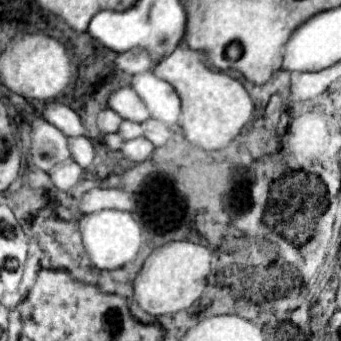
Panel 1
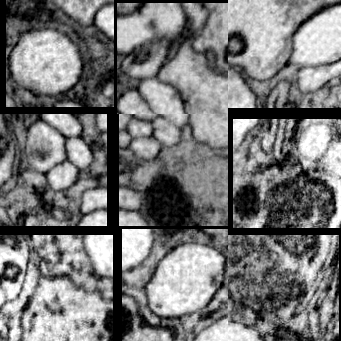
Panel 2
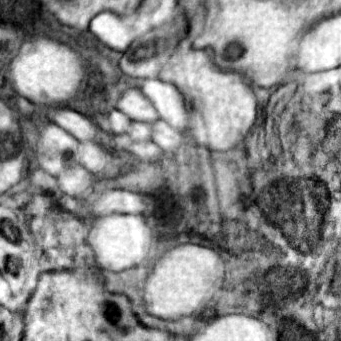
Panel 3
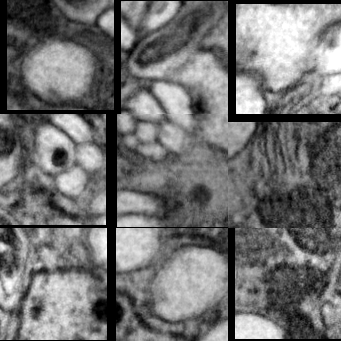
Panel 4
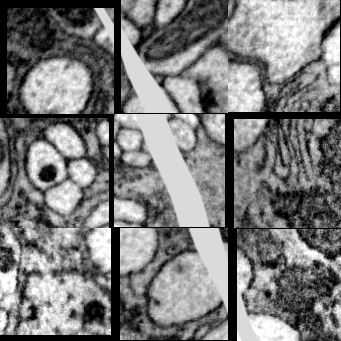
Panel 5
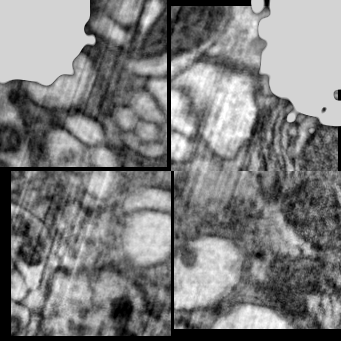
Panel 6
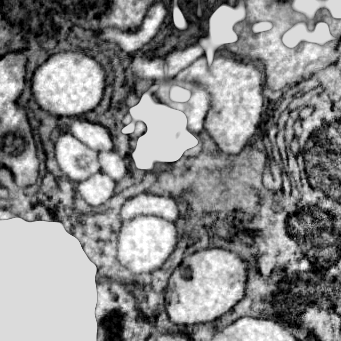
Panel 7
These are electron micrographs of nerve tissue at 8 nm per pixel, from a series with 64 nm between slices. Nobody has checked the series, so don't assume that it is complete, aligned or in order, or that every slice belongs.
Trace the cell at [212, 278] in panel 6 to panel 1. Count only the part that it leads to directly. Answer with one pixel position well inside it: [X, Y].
[171, 280]

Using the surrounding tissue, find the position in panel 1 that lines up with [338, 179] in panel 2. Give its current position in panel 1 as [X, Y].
[333, 174]

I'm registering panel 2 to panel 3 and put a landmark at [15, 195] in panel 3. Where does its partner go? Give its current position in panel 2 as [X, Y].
[8, 194]

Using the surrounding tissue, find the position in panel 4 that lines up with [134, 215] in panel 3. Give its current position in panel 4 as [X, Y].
[137, 215]

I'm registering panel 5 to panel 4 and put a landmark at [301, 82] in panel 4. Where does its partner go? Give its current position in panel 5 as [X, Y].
[299, 73]

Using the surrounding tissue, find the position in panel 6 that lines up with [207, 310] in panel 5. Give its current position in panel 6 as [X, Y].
[212, 295]

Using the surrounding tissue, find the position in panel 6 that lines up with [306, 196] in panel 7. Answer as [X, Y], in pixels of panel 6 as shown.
[309, 183]

